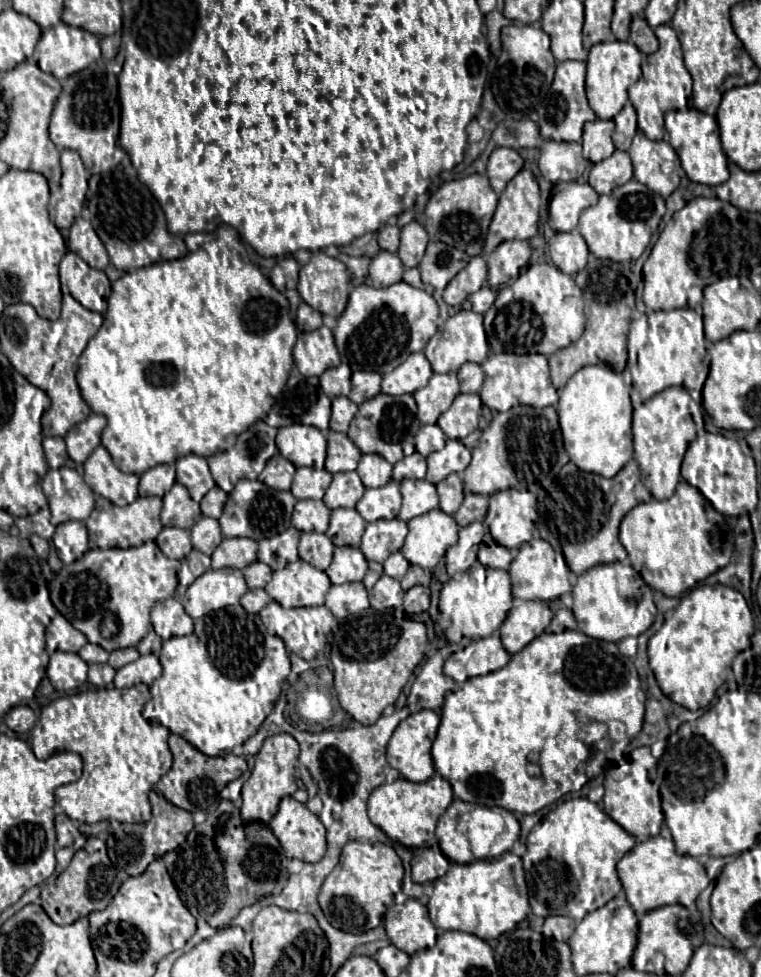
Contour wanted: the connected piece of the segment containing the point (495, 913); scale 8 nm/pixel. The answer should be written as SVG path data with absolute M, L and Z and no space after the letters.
M513 853L469 865L453 863L449 871L433 883L433 887L433 895L427 903L433 925L445 931L471 933L485 941L497 939L505 931L511 931L531 911L523 877L523 863Z

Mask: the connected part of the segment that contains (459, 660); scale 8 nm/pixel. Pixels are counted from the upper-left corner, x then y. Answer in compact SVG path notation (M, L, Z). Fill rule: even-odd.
M491 635L479 641L471 641L463 651L453 653L445 661L443 671L457 683L465 683L469 677L487 675L505 667L507 661L509 653L503 649L499 635Z

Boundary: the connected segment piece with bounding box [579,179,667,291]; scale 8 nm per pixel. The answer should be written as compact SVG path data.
M631 179L623 187L615 187L611 195L601 195L597 205L587 207L581 217L579 217L579 231L583 239L587 241L589 251L599 257L599 259L611 259L611 261L635 261L634 273L627 270L625 277L631 285L631 289L636 291L640 284L643 284L642 271L643 264L649 257L651 249L655 243L650 243L651 235L657 231L659 221L665 213L665 202L667 208L667 199L663 201L657 193L647 189L643 183Z

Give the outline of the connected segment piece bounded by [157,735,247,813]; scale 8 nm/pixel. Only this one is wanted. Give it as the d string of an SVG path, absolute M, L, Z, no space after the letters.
M179 735L169 737L169 747L173 753L173 765L171 765L169 773L165 773L159 779L157 793L161 793L169 803L173 803L189 813L207 811L207 809L215 807L223 787L247 771L247 763L243 757L237 757L233 753L229 753L225 757L207 757Z

